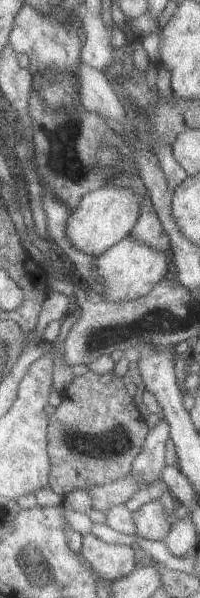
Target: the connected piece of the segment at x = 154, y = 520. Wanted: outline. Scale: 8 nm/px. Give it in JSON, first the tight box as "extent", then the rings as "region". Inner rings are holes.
{"extent":[131,500,174,542],"region":[[[152,500],[140,509],[131,513],[132,521],[136,525],[138,536],[147,540],[157,540],[162,542],[174,520],[171,516],[166,516],[163,504],[160,500]]]}

